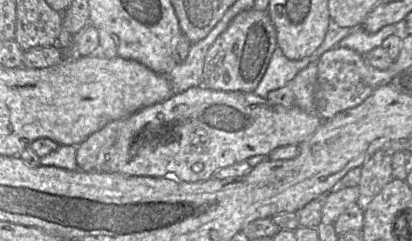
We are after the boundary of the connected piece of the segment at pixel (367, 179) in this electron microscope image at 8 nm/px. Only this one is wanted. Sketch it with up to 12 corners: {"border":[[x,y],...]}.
{"border":[[378,150],[361,166],[362,208],[393,179],[392,151]]}

